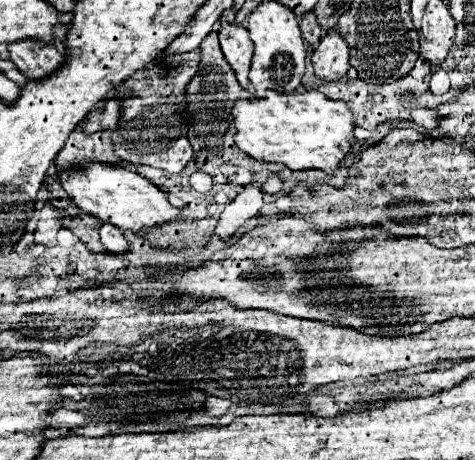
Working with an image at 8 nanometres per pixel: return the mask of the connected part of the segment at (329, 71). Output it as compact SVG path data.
M329 29L327 35L321 37L319 45L313 49L311 61L313 61L315 75L319 79L323 79L323 81L337 81L337 79L341 79L349 71L349 49L347 49L347 43L345 43L343 35L337 29Z

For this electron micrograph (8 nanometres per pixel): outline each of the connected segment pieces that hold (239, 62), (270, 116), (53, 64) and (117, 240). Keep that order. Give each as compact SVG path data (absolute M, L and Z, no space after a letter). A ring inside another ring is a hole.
M223 23L219 29L219 43L227 63L233 67L237 81L243 89L249 89L249 65L253 43L249 41L249 31L239 23Z
M267 89L265 97L255 99L237 99L233 101L233 123L235 123L235 145L247 153L249 157L257 161L267 163L283 163L289 169L323 169L327 173L333 173L341 159L349 153L353 137L353 115L349 107L343 101L327 99L317 89L297 89L295 93L279 93L273 89Z
M21 39L17 43L9 43L7 49L9 49L9 59L27 79L45 77L63 63L63 55L53 47L53 43Z
M103 223L101 229L99 229L99 235L101 235L101 243L107 247L107 251L111 253L123 253L127 249L127 241L121 233L121 229L117 229L115 225L111 223Z

